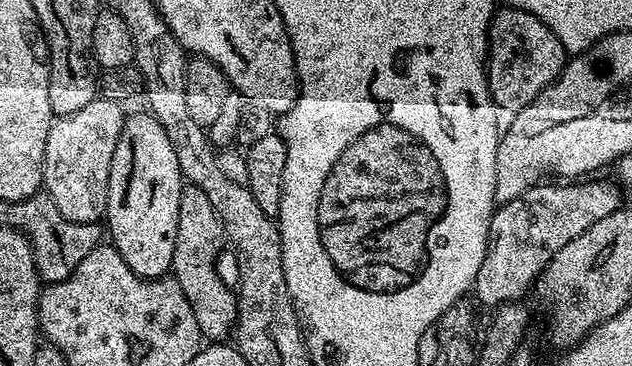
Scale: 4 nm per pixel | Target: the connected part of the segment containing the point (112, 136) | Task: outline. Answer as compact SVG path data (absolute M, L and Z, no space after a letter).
M99 96L92 104L84 104L80 112L51 121L48 144L44 144L43 187L69 222L96 224L105 215L112 156L127 120L122 106L121 101Z

